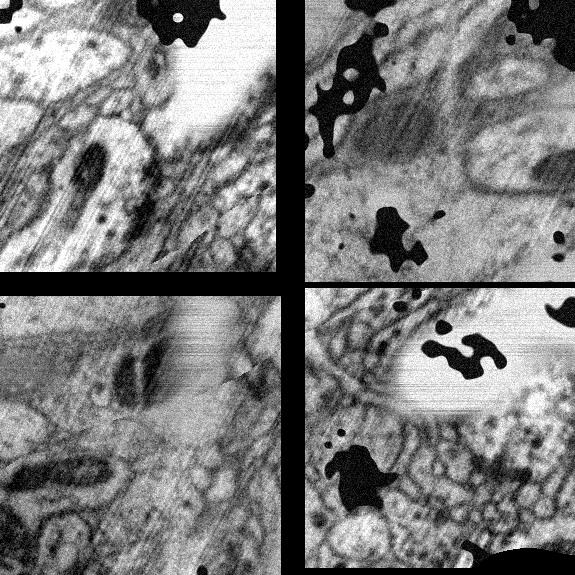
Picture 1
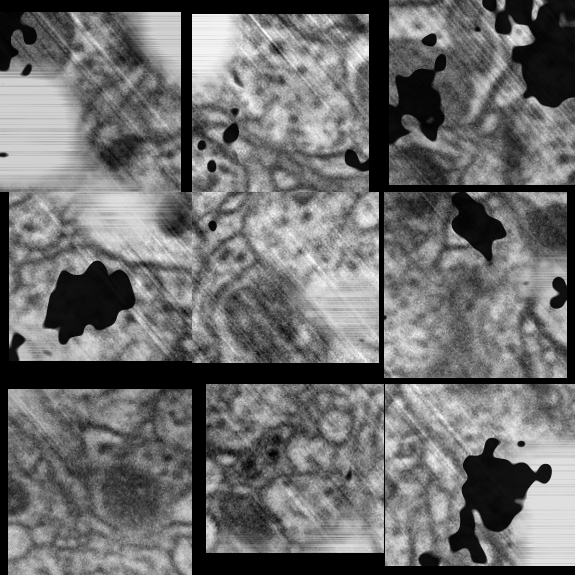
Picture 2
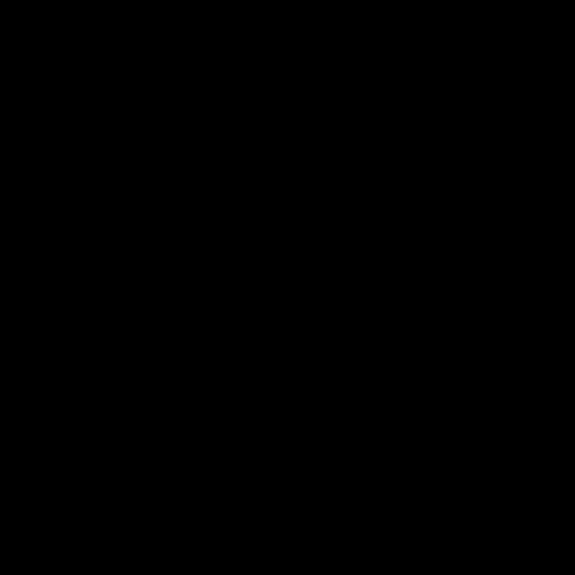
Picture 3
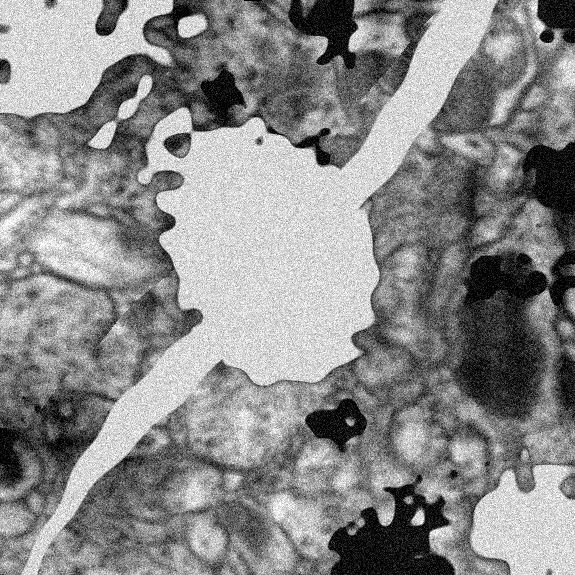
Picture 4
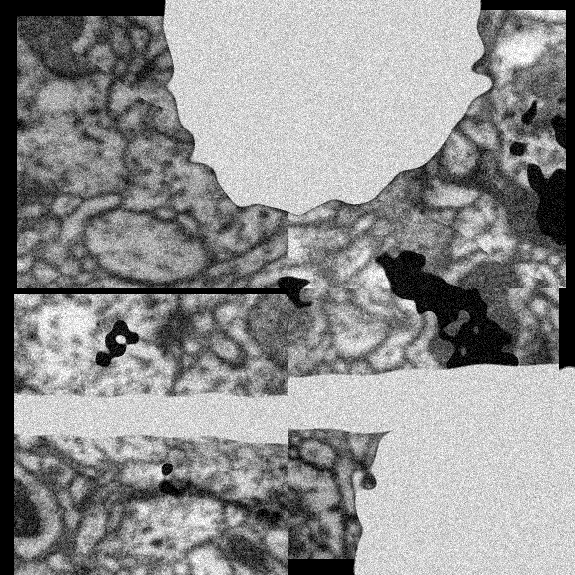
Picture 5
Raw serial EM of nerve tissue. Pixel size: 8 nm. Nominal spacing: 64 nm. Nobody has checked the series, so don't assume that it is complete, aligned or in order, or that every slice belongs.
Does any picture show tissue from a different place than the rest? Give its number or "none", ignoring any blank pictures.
1

